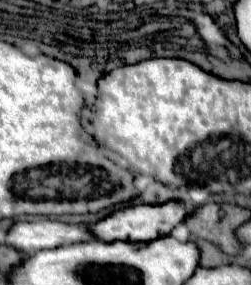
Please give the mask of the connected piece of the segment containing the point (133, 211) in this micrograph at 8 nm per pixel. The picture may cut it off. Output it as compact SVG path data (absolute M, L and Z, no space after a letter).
M169 201L165 205L135 205L135 207L127 207L121 209L109 217L105 217L103 221L99 221L93 227L93 235L101 241L153 241L159 237L165 237L173 231L173 227L177 227L179 223L183 223L183 219L187 219L187 215L191 215L191 211L181 203L181 201Z

